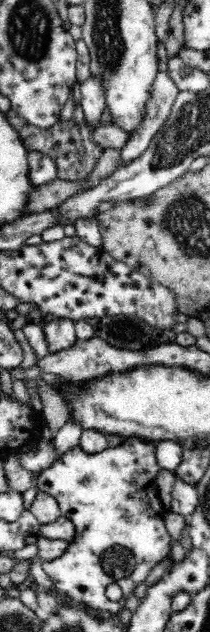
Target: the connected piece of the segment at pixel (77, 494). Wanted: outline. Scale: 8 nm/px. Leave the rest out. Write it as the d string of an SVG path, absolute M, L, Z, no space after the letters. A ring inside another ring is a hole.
M127 437L119 447L103 449L103 452L97 452L97 454L86 454L79 446L73 446L69 452L65 452L63 456L60 456L51 467L46 468L39 473L37 488L39 491L45 492L57 500L62 516L71 520L76 529L75 536L73 536L73 540L68 543L67 550L65 550L65 552L55 560L43 561L42 568L47 573L49 580L53 582L55 589L57 589L59 593L63 593L73 601L77 602L77 606L83 606L83 608L87 608L95 614L117 614L125 606L125 600L127 600L129 595L133 593L133 590L135 590L139 584L145 582L145 579L149 576L151 568L153 568L153 566L158 562L161 562L163 558L170 558L172 539L164 523L164 518L168 511L159 499L157 474L161 467L157 465L155 448L157 448L156 443L147 442L137 437ZM113 583L117 584L117 586L121 587L123 590L123 597L118 601L111 601L106 596L106 588Z

